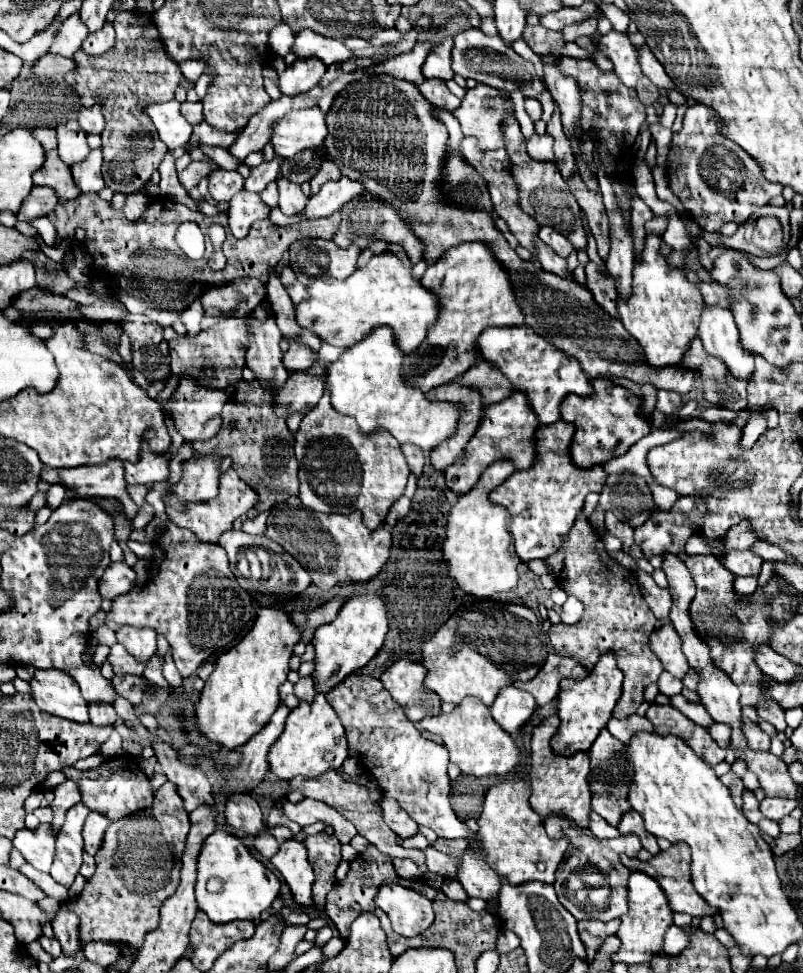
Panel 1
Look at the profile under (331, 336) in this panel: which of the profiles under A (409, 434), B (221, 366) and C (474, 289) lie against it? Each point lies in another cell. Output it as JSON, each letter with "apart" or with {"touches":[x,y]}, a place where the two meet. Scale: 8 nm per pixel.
{"A":{"touches":[380,327]},"B":"apart","C":{"touches":[436,321]}}

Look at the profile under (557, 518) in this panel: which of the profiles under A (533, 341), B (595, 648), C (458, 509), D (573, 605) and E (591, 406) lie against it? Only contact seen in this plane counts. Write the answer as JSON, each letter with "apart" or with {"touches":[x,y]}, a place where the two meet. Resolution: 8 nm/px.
{"A":{"touches":[551,423]},"B":{"touches":[570,529]},"C":{"touches":[509,516]},"D":"apart","E":{"touches":[570,448]}}

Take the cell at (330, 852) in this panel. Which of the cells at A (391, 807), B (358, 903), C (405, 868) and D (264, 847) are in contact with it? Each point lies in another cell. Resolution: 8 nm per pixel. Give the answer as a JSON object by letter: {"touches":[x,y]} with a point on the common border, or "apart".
{"A":"apart","B":{"touches":[328,893]},"C":"apart","D":"apart"}

